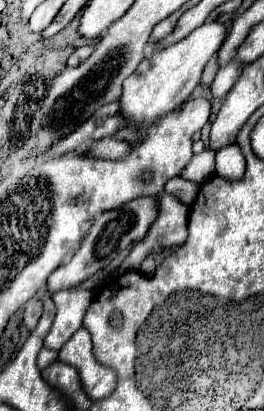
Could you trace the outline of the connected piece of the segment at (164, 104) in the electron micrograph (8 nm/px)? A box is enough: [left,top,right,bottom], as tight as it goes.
[120,22,226,128]

